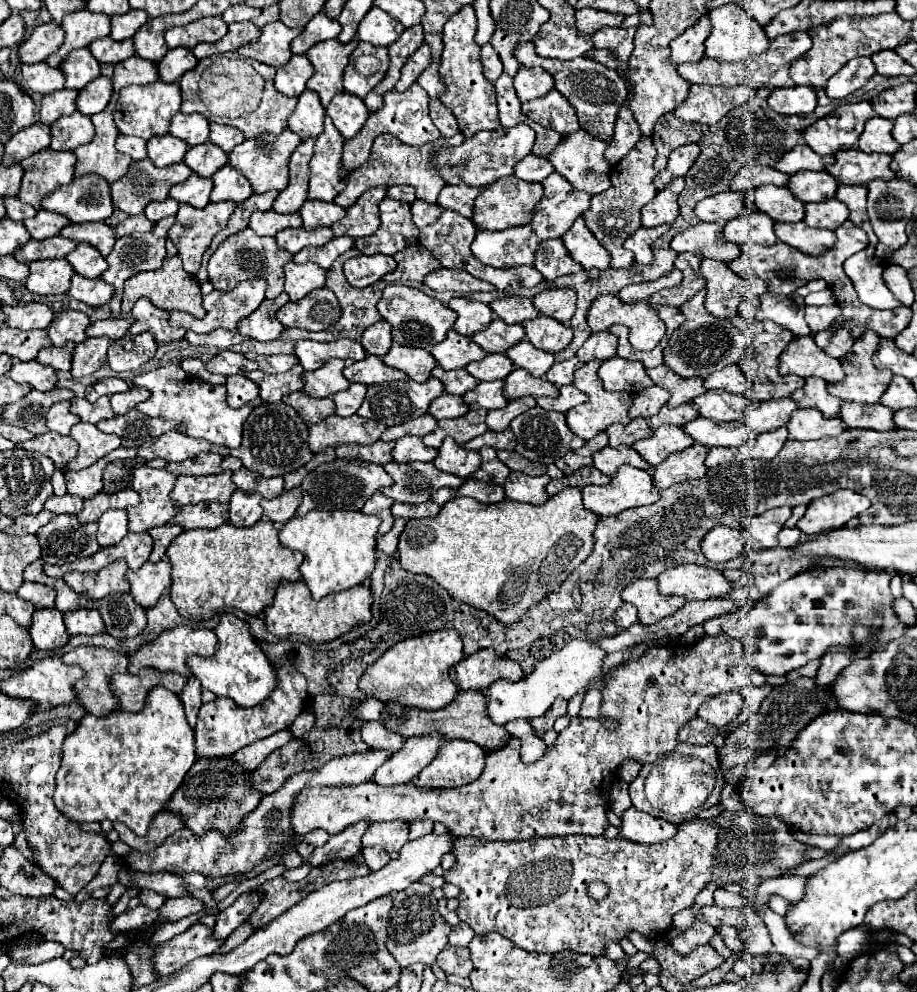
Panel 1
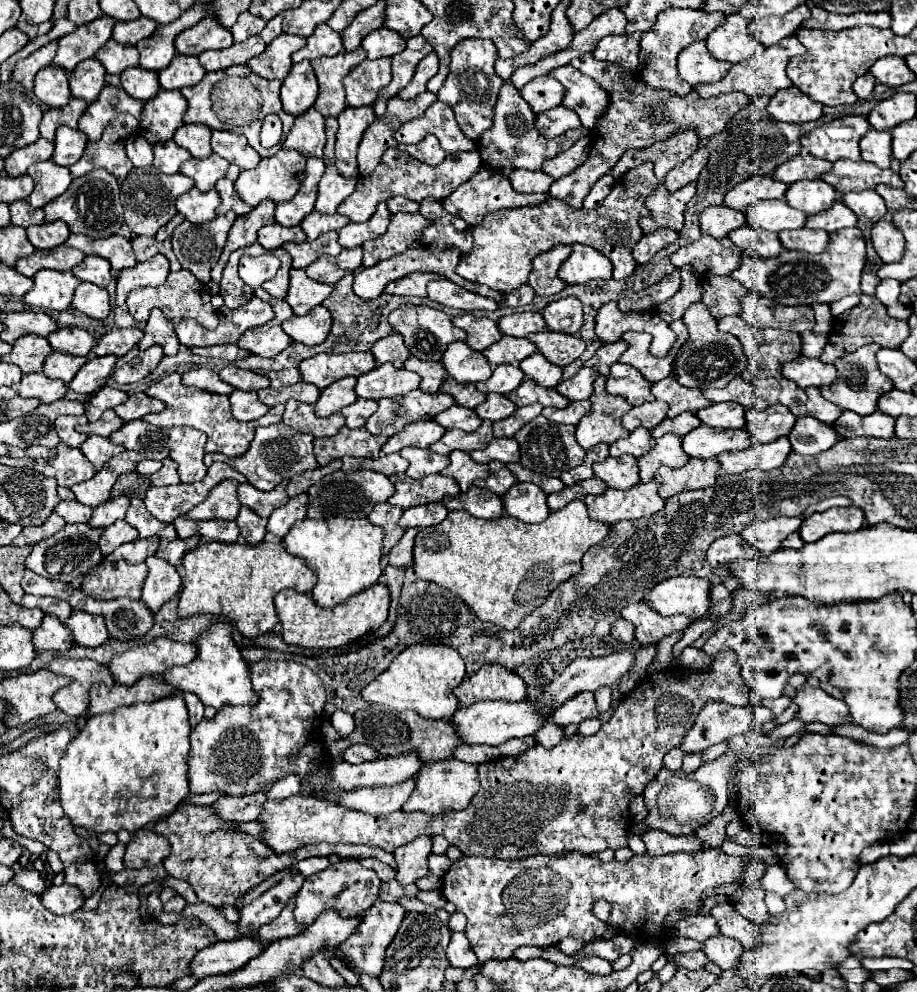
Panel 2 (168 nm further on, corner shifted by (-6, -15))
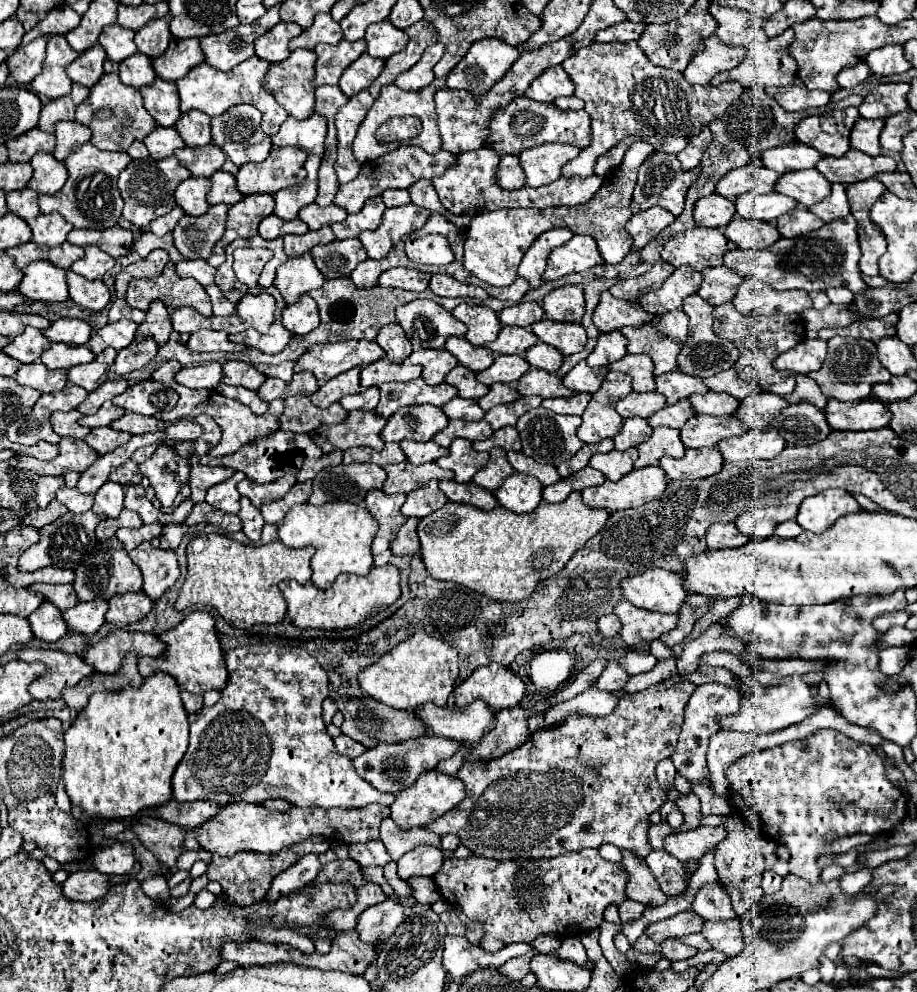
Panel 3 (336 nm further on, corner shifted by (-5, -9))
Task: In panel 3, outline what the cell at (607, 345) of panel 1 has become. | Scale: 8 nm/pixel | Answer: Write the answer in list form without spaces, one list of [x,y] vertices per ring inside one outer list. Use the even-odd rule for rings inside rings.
[[[611,331],[599,335],[593,353],[585,361],[591,367],[603,367],[623,359],[625,355],[627,355],[627,339],[623,337],[621,331]]]

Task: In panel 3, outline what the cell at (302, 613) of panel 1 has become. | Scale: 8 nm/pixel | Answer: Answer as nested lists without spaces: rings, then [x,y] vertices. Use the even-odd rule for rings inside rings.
[[[395,565],[371,567],[369,575],[339,575],[329,589],[317,589],[313,583],[297,583],[297,581],[281,581],[279,589],[289,605],[287,615],[301,629],[345,629],[363,623],[367,617],[377,615],[379,611],[393,605],[399,595],[399,569]]]

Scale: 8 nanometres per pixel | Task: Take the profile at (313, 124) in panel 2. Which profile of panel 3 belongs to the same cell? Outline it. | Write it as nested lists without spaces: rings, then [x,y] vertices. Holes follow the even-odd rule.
[[[313,113],[309,119],[303,119],[303,121],[287,117],[287,121],[281,125],[279,133],[275,133],[271,139],[273,139],[275,147],[291,145],[291,147],[299,147],[305,153],[323,155],[325,133],[327,133],[327,125],[325,125],[323,117]]]

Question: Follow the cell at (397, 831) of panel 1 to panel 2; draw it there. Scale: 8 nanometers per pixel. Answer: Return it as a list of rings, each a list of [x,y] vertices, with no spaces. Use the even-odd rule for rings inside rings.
[[[416,837],[412,843],[404,845],[404,847],[396,847],[394,849],[394,859],[396,859],[396,865],[398,865],[398,875],[396,879],[402,883],[402,885],[408,885],[408,883],[414,883],[418,881],[420,877],[428,875],[428,855],[430,855],[430,837]]]

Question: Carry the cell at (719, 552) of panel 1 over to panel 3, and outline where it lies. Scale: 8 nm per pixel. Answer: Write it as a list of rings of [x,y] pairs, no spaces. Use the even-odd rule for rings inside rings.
[[[715,523],[707,529],[707,547],[723,549],[723,547],[741,547],[749,539],[739,533],[735,523]]]

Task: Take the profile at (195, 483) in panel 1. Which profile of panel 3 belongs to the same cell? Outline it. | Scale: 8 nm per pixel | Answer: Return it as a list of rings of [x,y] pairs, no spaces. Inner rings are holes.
[[[237,471],[233,477],[229,477],[223,483],[217,483],[213,487],[207,489],[207,497],[205,501],[209,505],[213,505],[215,509],[221,509],[225,513],[239,513],[239,491],[237,491],[237,483],[245,479],[245,473]]]

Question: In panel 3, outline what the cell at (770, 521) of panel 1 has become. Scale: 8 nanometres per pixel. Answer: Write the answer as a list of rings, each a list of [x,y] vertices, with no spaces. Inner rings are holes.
[[[779,505],[779,507],[757,507],[743,511],[735,525],[749,539],[765,539],[771,537],[775,527],[787,519],[795,519],[797,505]]]

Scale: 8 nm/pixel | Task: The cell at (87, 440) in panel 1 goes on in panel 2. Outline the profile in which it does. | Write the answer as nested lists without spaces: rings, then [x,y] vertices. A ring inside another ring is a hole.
[[[88,437],[80,445],[80,451],[94,465],[94,469],[100,471],[108,463],[108,459],[118,455],[118,453],[122,453],[124,447],[122,445],[112,445],[106,437]]]

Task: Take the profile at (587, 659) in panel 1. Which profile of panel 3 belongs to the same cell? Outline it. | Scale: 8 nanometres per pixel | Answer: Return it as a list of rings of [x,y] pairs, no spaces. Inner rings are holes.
[[[475,701],[475,703],[471,703],[463,709],[459,709],[459,707],[453,707],[453,709],[451,707],[437,707],[437,705],[427,703],[427,705],[421,705],[419,709],[415,709],[413,715],[417,719],[421,719],[421,723],[425,727],[431,727],[431,731],[435,735],[449,737],[449,739],[461,739],[469,745],[477,743],[491,729],[491,725],[495,723],[495,711],[491,711],[483,701]]]

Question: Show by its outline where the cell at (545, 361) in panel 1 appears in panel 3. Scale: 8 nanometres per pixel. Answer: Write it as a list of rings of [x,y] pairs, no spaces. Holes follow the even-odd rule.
[[[539,341],[537,345],[533,345],[531,349],[525,351],[525,359],[529,361],[531,367],[537,367],[537,369],[543,369],[543,371],[551,371],[555,373],[561,363],[563,363],[563,355],[559,353],[559,349]]]

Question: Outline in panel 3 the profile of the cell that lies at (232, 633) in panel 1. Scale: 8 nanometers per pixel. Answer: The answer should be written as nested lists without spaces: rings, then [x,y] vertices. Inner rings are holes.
[[[193,611],[189,617],[185,617],[175,629],[169,629],[167,633],[161,633],[159,639],[167,645],[165,653],[159,657],[137,657],[139,661],[139,673],[143,677],[153,675],[155,671],[165,671],[175,677],[179,689],[185,689],[189,693],[203,695],[209,689],[223,691],[227,685],[227,669],[223,665],[223,651],[217,639],[215,621],[205,611]]]

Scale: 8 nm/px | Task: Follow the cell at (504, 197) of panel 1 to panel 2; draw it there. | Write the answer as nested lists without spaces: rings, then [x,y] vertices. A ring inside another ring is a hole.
[[[644,161],[620,179],[616,179],[608,199],[598,209],[572,209],[564,201],[548,197],[548,203],[540,207],[516,207],[512,211],[496,211],[486,215],[472,231],[474,249],[468,257],[462,257],[456,273],[468,281],[488,285],[494,291],[514,291],[528,281],[532,259],[556,245],[584,243],[604,253],[614,265],[614,279],[626,279],[636,269],[632,257],[634,245],[642,239],[640,217],[648,215],[646,199],[656,191],[658,179],[652,171],[652,163]]]

